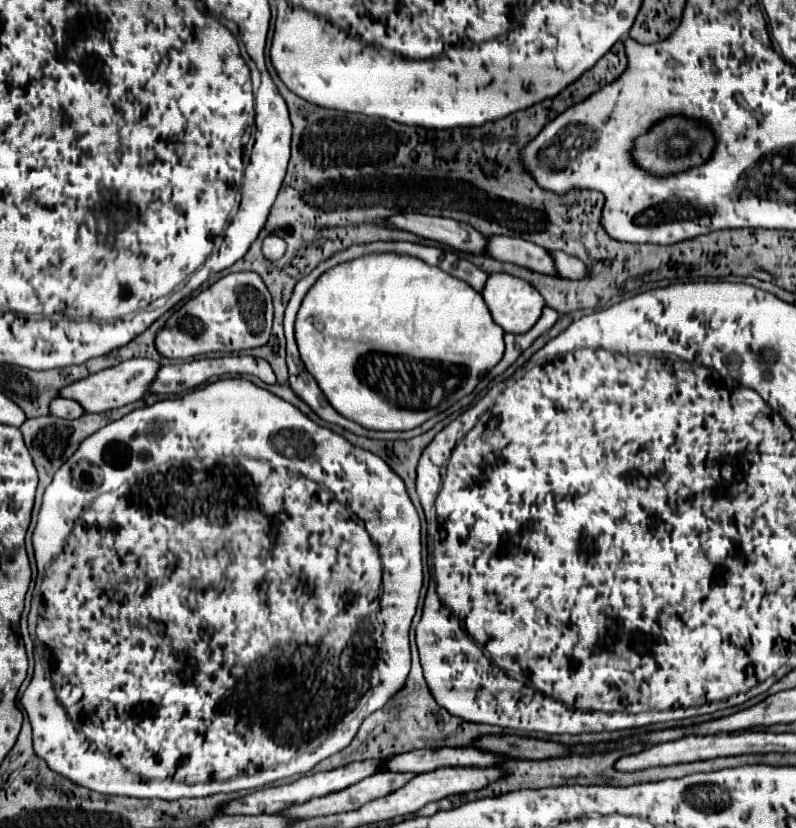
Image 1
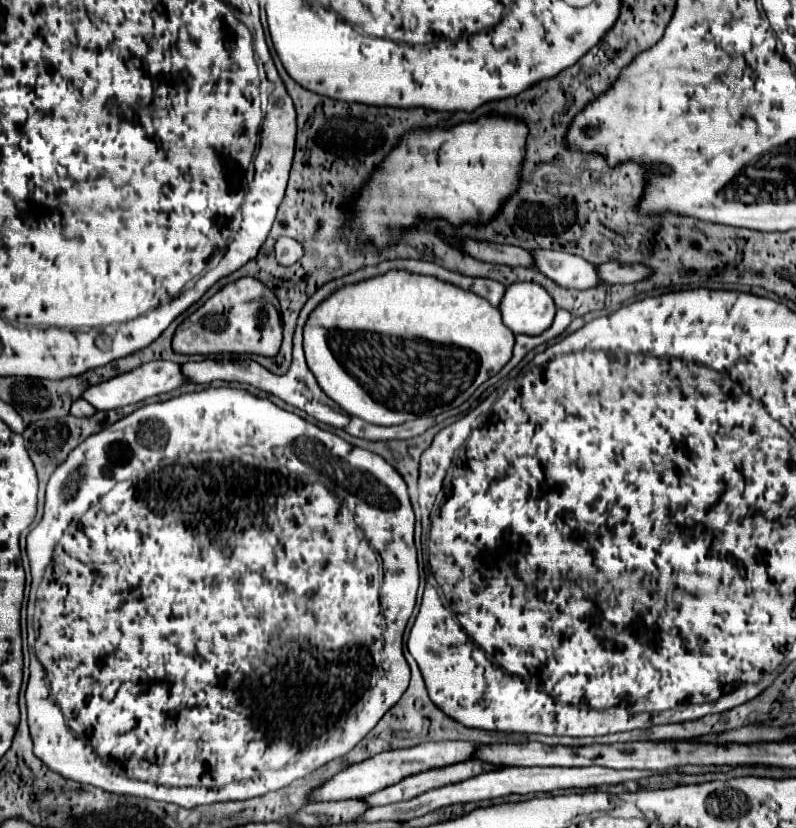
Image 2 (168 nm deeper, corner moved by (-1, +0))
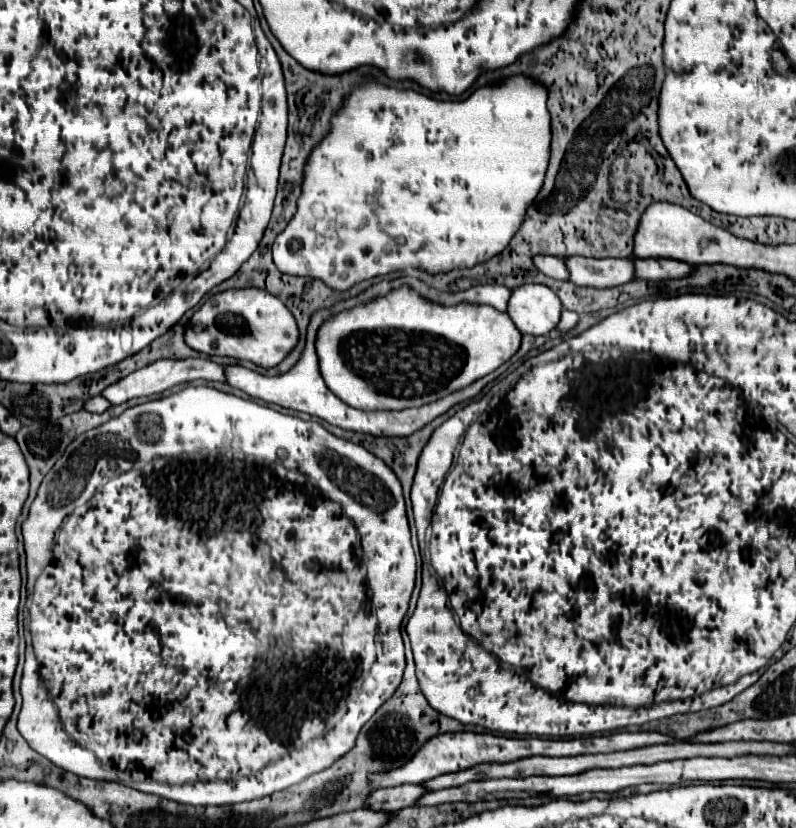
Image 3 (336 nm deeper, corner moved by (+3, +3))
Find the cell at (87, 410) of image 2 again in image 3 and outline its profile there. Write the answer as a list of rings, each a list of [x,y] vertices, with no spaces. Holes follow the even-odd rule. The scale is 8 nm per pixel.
[[[102,396],[88,398],[88,400],[84,402],[84,410],[94,412],[94,414],[102,414],[102,412],[104,412],[104,410],[108,410],[108,408],[110,408],[110,404],[108,404],[108,400],[104,400]]]

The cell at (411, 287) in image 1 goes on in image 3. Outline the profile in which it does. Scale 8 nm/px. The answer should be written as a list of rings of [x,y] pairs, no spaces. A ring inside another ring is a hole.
[[[404,284],[328,318],[316,336],[316,356],[320,358],[320,374],[328,390],[342,402],[348,402],[348,406],[356,406],[358,410],[406,410],[436,402],[436,398],[454,394],[494,372],[520,348],[520,338],[522,334],[506,312],[486,304],[468,306],[468,302],[444,306],[412,292],[412,288]]]

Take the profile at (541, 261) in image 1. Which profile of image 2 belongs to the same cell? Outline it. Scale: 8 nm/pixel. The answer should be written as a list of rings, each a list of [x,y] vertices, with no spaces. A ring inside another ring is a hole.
[[[538,249],[532,255],[536,257],[536,269],[566,289],[590,289],[590,287],[596,287],[602,283],[598,277],[596,265],[578,257],[578,255],[572,255],[566,251],[554,251],[554,249],[548,249],[548,251]]]

